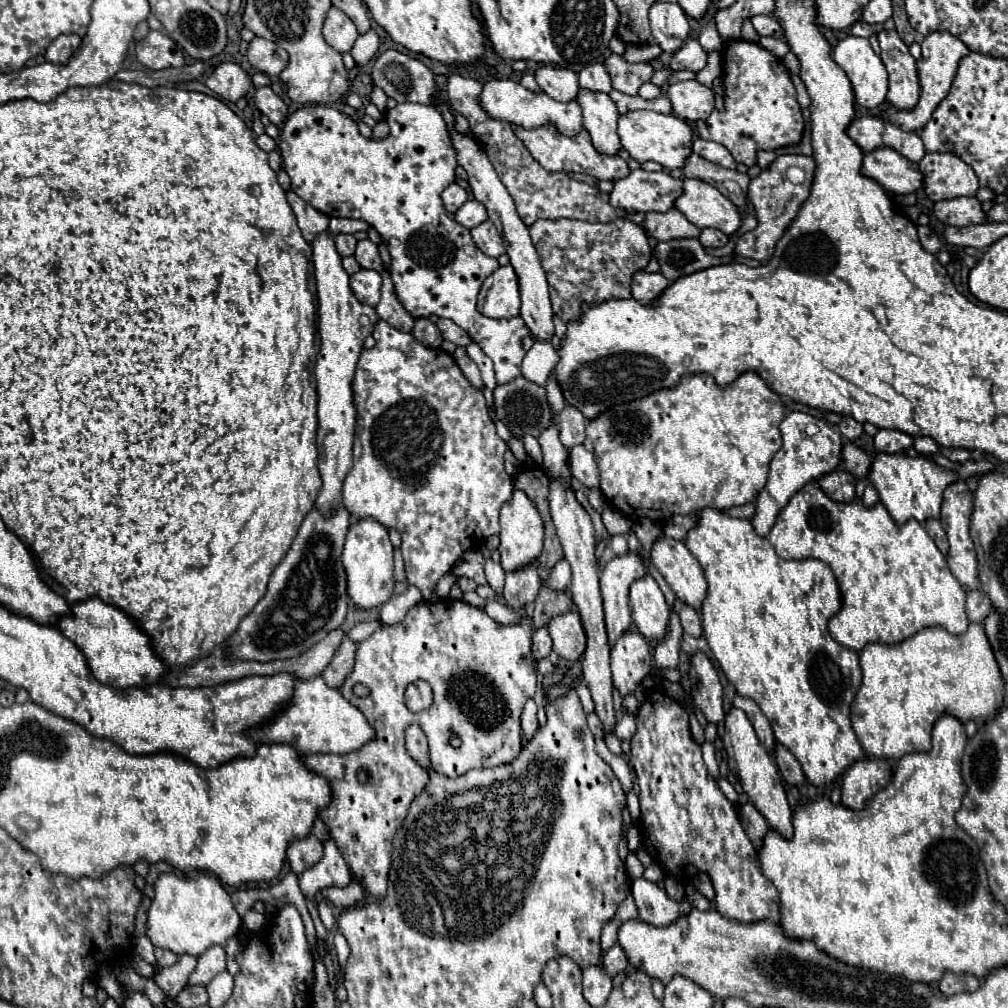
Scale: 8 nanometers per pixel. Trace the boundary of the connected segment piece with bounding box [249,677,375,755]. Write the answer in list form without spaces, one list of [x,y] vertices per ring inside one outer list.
[[[313,677],[307,681],[297,681],[295,683],[295,693],[291,699],[291,705],[283,709],[275,721],[269,721],[261,729],[249,731],[249,735],[255,741],[261,743],[287,743],[293,745],[301,753],[337,753],[345,755],[351,751],[361,749],[365,741],[373,741],[375,729],[365,721],[365,715],[353,707],[339,689],[329,689],[325,685],[323,677]]]

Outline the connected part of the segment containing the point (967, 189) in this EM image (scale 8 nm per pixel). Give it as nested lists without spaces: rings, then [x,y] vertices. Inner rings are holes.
[[[927,153],[919,161],[919,169],[925,175],[925,191],[931,201],[973,197],[979,189],[973,169],[953,153]]]

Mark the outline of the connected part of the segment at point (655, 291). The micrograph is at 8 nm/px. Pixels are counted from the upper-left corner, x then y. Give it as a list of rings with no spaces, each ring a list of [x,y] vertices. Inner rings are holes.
[[[639,271],[633,277],[633,299],[641,301],[641,305],[649,305],[649,301],[655,301],[661,297],[661,293],[669,287],[669,281],[661,273],[645,273]]]

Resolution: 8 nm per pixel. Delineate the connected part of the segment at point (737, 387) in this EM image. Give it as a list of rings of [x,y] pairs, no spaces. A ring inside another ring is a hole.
[[[743,373],[739,379],[735,379],[731,385],[727,385],[725,389],[717,387],[715,381],[707,375],[683,375],[681,381],[677,383],[677,387],[673,389],[661,389],[655,391],[647,397],[629,401],[629,403],[621,403],[621,405],[613,405],[609,407],[605,413],[599,413],[595,419],[587,421],[587,429],[585,435],[593,437],[593,455],[595,461],[599,465],[599,489],[603,491],[609,507],[617,509],[619,513],[623,513],[627,519],[631,521],[641,521],[641,519],[651,519],[651,521],[659,521],[659,519],[669,519],[671,515],[687,515],[687,513],[695,513],[701,511],[705,507],[713,507],[713,509],[729,509],[729,507],[737,507],[737,505],[745,505],[751,503],[757,493],[765,487],[767,483],[767,475],[769,475],[769,463],[773,459],[773,455],[779,451],[781,447],[781,433],[779,433],[779,423],[783,421],[785,413],[783,413],[783,405],[779,403],[779,395],[773,393],[767,383],[757,375],[757,373]]]

